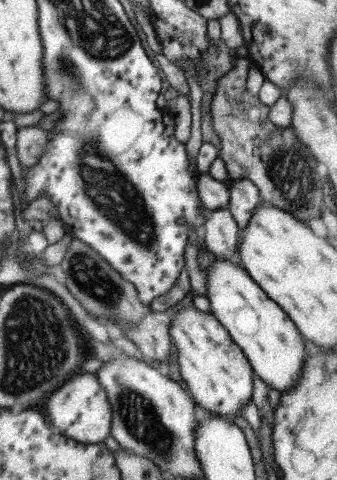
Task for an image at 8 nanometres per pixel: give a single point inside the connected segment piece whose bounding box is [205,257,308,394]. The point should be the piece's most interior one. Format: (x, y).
(276, 350)

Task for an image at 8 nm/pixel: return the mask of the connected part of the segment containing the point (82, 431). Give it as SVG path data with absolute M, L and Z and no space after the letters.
M94 373L76 374L74 378L68 379L59 389L52 391L46 404L44 404L47 420L68 438L73 438L78 442L96 444L103 442L105 438L111 435L112 409L111 402L108 402L104 387L98 382Z

